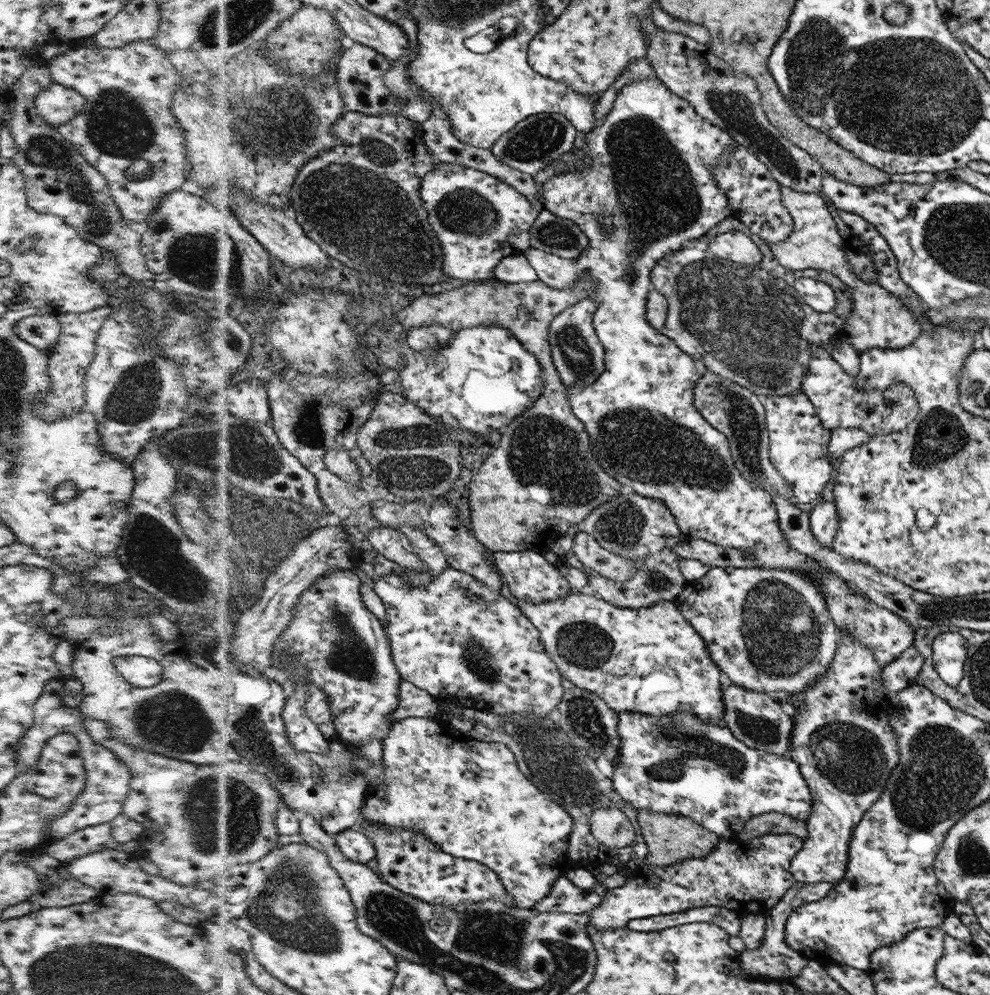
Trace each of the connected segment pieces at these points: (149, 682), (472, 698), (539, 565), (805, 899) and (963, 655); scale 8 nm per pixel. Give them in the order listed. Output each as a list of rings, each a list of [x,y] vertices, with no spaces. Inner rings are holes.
[[[138,655],[114,658],[114,666],[133,687],[156,686],[163,677],[163,668],[158,661]]]
[[[451,567],[442,576],[433,579],[429,586],[414,587],[414,583],[410,583],[406,573],[398,574],[395,572],[378,581],[376,593],[382,597],[387,607],[388,620],[390,620],[389,634],[394,646],[394,659],[397,660],[397,665],[401,669],[402,678],[430,691],[430,694],[436,696],[442,704],[455,702],[456,704],[463,704],[466,708],[492,712],[502,717],[512,716],[512,718],[522,718],[522,716],[528,716],[528,714],[534,714],[536,718],[546,718],[554,708],[557,708],[557,705],[561,704],[562,697],[565,696],[564,676],[546,652],[539,630],[522,614],[517,606],[511,604],[499,592],[488,590],[480,582],[476,582],[476,577]]]
[[[537,551],[524,552],[495,552],[492,553],[493,563],[497,570],[504,575],[506,586],[510,594],[516,599],[530,600],[530,603],[544,603],[565,598],[574,590],[570,587],[568,579],[559,571],[543,553]]]
[[[798,882],[792,889],[789,889],[781,900],[777,902],[776,906],[774,906],[772,912],[766,914],[761,945],[755,949],[745,948],[740,953],[741,966],[744,970],[752,977],[758,979],[780,979],[781,977],[787,978],[800,974],[801,970],[807,965],[807,962],[801,954],[798,954],[798,951],[792,950],[784,940],[788,918],[794,913],[794,910],[797,910],[802,905],[819,902],[827,898],[828,895],[832,894],[833,887],[832,883],[827,882],[812,884]]]
[[[940,633],[933,640],[932,653],[933,665],[940,678],[951,687],[957,687],[968,661],[968,641],[958,633]]]

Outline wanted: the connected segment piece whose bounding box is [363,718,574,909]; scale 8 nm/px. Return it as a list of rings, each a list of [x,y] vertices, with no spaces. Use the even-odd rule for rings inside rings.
[[[408,718],[394,723],[394,730],[385,741],[385,778],[377,783],[371,783],[368,791],[368,798],[363,810],[364,818],[373,818],[377,822],[395,827],[416,829],[426,834],[427,837],[437,842],[446,852],[453,854],[460,859],[475,861],[486,864],[490,870],[496,871],[499,879],[505,885],[505,890],[516,898],[517,906],[525,909],[532,909],[541,901],[553,888],[554,881],[564,874],[564,871],[571,868],[569,856],[569,842],[574,822],[569,811],[560,803],[550,798],[548,794],[540,789],[526,774],[521,773],[520,763],[517,762],[516,754],[505,744],[495,742],[480,742],[473,739],[466,732],[456,729],[448,721],[443,719],[430,718]]]

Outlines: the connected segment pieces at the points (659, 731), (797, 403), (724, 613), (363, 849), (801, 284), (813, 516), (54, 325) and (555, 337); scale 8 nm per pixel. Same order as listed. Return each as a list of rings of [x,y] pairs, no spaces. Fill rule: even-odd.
[[[622,712],[618,714],[621,756],[612,778],[617,793],[636,810],[691,818],[720,838],[734,838],[749,818],[780,813],[805,820],[811,813],[812,795],[799,766],[790,756],[746,746],[727,726],[712,726],[697,715],[679,712],[670,716]]]
[[[799,392],[786,396],[768,396],[765,402],[765,422],[769,431],[771,461],[789,482],[797,502],[814,502],[830,482],[830,460],[826,453],[831,436],[824,427],[809,395]]]
[[[713,567],[696,582],[688,582],[675,602],[685,619],[705,639],[710,656],[735,685],[768,694],[800,694],[830,670],[838,652],[838,629],[821,586],[798,571],[754,567]]]
[[[348,829],[336,834],[335,837],[346,858],[352,860],[352,862],[367,865],[370,860],[374,860],[379,856],[376,842],[363,829]]]
[[[798,277],[792,284],[806,305],[819,313],[830,312],[836,306],[835,292],[821,279]]]
[[[833,502],[820,503],[809,512],[809,527],[813,537],[826,548],[831,548],[837,524],[837,510]]]
[[[35,314],[19,320],[17,335],[22,341],[52,355],[61,335],[61,326],[56,314]]]
[[[591,297],[582,298],[557,314],[550,325],[549,342],[552,344],[553,362],[560,372],[562,383],[567,388],[596,385],[601,374],[606,370],[605,347],[593,325],[597,308],[598,303]]]

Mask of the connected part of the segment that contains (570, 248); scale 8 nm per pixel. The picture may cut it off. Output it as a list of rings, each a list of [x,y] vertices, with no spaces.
[[[540,208],[529,230],[530,247],[562,258],[577,259],[588,248],[588,237],[572,220]]]

